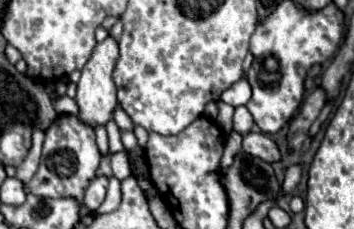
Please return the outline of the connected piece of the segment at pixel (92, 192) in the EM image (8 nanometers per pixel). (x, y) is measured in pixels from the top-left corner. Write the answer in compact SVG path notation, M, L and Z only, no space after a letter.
M94 178L90 182L90 186L86 188L86 194L84 194L84 200L82 200L86 210L96 212L100 208L100 204L104 202L104 196L106 196L106 186L108 186L106 178Z

